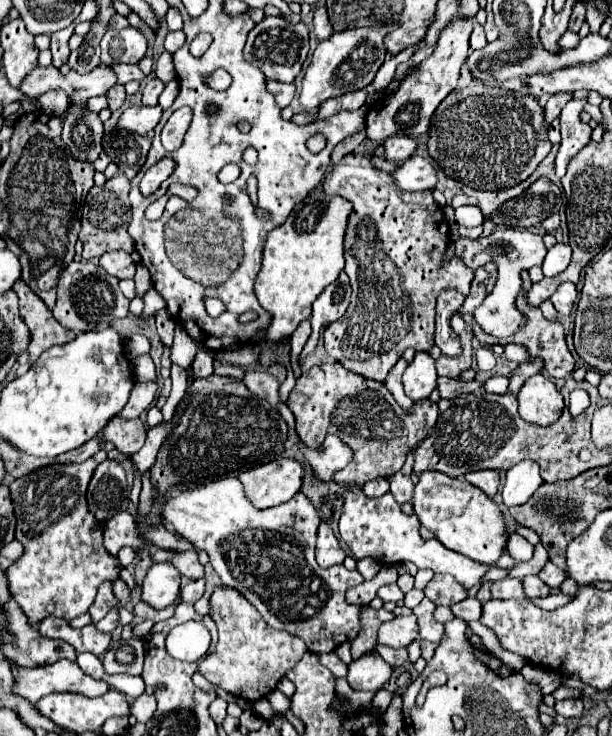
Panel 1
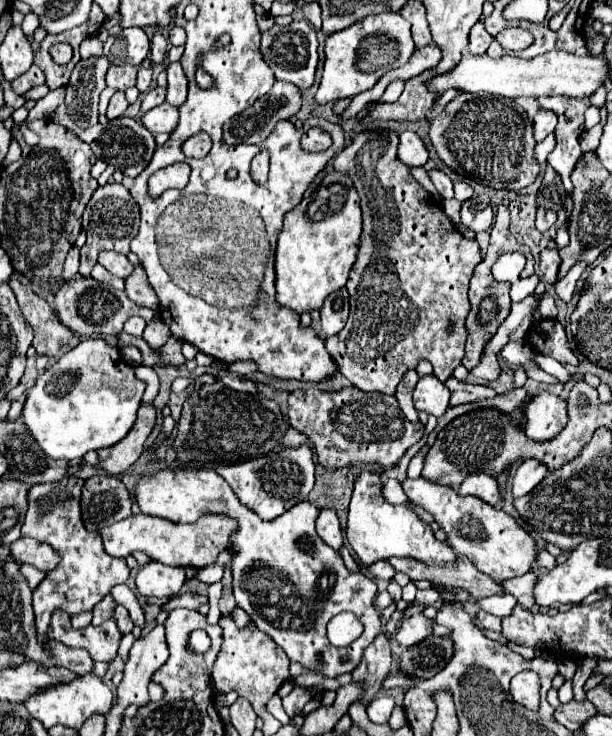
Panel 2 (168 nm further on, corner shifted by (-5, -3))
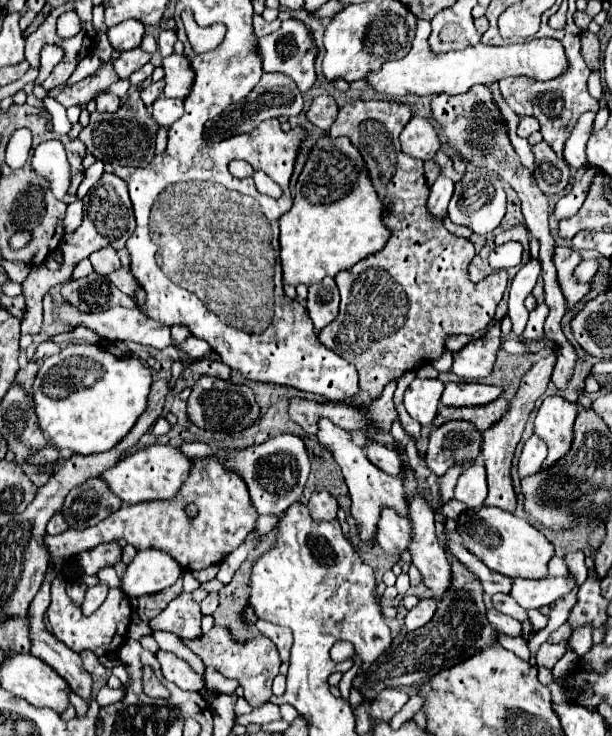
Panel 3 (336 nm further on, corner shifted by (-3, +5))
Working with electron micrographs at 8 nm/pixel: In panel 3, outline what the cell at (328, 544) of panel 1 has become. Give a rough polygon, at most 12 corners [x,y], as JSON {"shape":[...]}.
{"shape":[[322,490],[310,496],[314,520],[334,520],[338,502]]}

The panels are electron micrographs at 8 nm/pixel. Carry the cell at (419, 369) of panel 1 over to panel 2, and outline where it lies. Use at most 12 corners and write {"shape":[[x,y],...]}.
{"shape":[[420,376],[414,406],[434,416],[448,408],[450,392],[434,376]]}

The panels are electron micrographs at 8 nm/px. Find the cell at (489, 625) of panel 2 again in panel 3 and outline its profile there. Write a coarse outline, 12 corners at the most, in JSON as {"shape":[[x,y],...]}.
{"shape":[[488,610],[488,620],[506,636],[522,636],[522,624]]}

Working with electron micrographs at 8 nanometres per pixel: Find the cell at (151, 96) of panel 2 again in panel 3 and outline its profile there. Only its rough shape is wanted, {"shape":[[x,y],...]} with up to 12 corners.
{"shape":[[158,80],[140,92],[142,102],[152,106],[164,88],[164,80]]}

